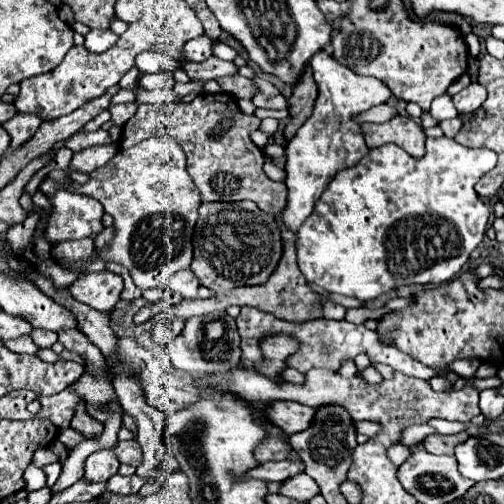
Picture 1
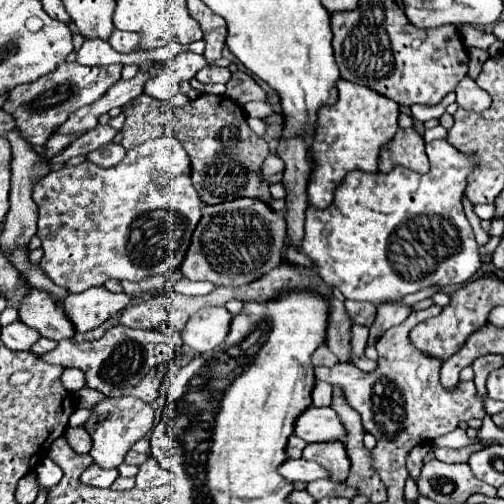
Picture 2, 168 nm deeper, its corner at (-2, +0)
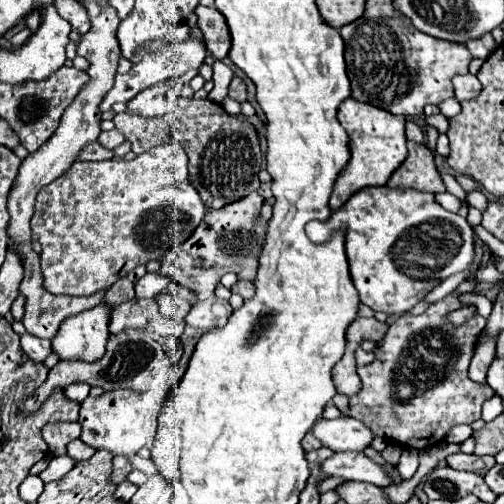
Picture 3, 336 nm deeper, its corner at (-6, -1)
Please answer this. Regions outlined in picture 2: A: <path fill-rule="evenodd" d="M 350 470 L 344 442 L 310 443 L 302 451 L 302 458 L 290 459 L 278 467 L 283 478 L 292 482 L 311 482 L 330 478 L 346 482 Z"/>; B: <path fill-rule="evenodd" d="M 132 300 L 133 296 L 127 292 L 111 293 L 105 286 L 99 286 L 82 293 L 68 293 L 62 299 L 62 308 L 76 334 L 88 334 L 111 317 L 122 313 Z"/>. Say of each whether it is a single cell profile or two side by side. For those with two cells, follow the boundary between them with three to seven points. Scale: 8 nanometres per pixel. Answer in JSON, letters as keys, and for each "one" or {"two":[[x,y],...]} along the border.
{"A":{"two":[[301,458],[318,462],[329,472],[330,477]]},"B":"one"}

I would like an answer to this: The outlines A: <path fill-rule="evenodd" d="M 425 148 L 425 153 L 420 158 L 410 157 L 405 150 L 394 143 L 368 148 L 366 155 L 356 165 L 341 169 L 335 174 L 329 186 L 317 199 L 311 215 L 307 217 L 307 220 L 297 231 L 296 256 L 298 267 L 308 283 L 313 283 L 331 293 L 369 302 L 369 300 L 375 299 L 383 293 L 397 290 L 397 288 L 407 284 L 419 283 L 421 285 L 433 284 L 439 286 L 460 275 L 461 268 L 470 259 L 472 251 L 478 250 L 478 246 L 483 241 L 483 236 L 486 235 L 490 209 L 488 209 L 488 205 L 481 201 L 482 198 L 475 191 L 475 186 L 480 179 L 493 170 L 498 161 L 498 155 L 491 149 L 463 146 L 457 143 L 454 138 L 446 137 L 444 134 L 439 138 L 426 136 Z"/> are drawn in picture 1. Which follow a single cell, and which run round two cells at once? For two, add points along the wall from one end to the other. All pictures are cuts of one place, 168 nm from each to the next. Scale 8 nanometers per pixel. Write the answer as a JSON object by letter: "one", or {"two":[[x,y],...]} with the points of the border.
{"A":"one"}

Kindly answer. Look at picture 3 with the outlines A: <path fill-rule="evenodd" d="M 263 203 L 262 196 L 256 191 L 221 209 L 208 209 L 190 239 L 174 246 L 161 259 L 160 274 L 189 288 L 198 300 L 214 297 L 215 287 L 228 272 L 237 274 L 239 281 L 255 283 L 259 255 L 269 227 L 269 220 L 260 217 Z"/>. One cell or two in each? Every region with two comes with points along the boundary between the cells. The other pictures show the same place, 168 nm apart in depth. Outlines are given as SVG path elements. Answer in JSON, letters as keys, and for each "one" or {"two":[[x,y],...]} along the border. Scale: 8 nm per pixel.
{"A":"one"}

